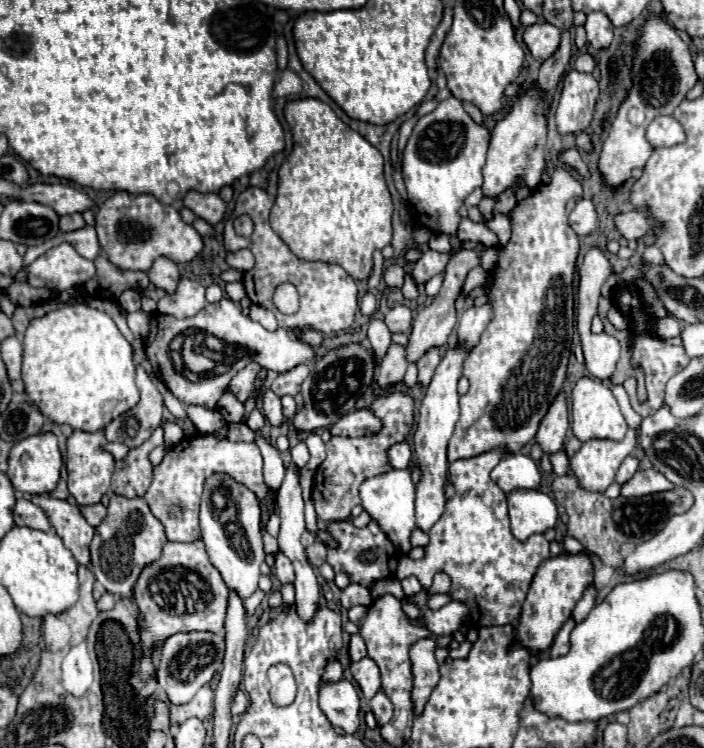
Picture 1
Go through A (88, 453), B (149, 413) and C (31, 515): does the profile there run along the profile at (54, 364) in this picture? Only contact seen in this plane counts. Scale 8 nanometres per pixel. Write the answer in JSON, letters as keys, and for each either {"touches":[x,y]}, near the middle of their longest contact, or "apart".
{"A":{"touches":[87,431]},"B":{"touches":[132,406]},"C":"apart"}

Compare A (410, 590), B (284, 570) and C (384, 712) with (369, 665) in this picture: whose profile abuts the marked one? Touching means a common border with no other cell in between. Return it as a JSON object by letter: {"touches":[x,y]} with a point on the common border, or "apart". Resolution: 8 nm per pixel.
{"A":"apart","B":"apart","C":{"touches":[373,695]}}

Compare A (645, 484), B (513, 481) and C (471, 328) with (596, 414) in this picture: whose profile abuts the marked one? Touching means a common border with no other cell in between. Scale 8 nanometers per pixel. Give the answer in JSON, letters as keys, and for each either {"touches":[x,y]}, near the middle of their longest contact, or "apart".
{"A":"apart","B":"apart","C":"apart"}

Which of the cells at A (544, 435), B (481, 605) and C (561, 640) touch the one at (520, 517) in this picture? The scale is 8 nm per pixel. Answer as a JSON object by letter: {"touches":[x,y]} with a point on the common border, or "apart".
{"A":"apart","B":{"touches":[510,525]},"C":"apart"}

